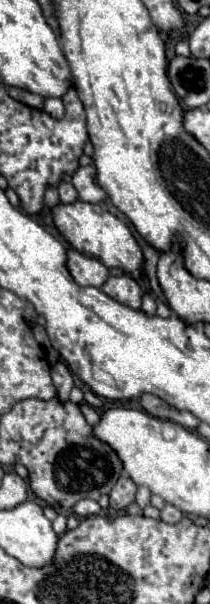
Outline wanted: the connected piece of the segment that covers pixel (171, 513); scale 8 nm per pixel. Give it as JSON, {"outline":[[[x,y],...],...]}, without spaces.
{"outline":[[[165,504],[165,508],[161,510],[161,520],[163,520],[163,522],[169,522],[169,524],[179,522],[181,516],[183,516],[183,512],[181,512],[179,508],[171,506],[171,504]]]}

